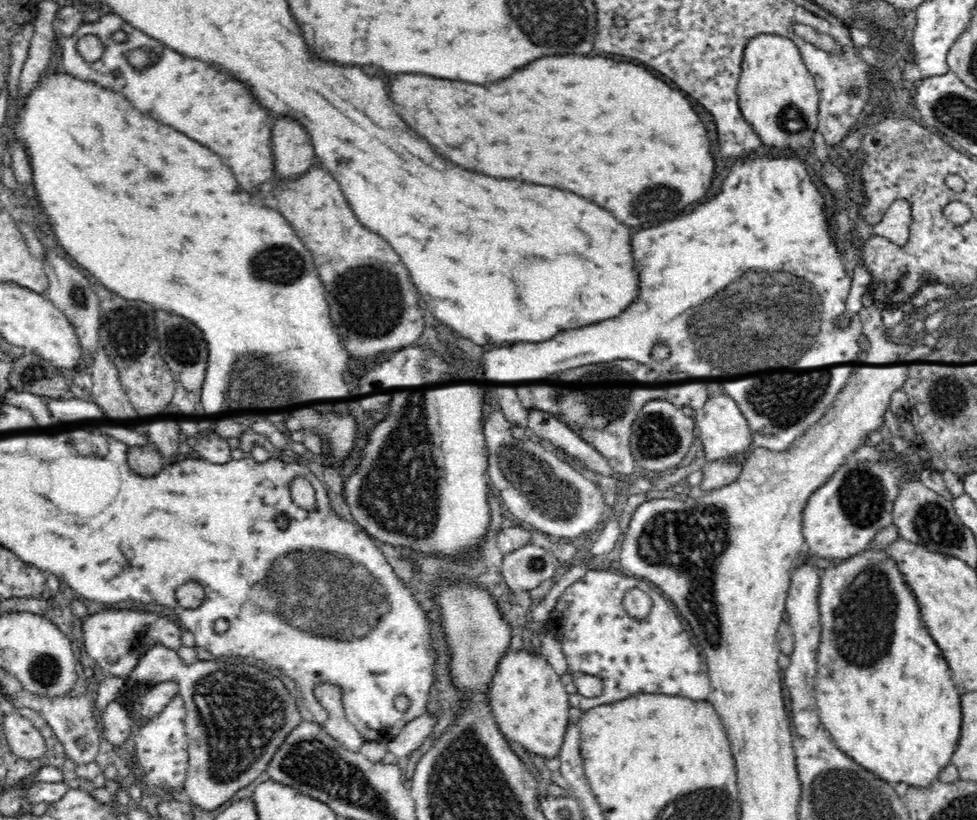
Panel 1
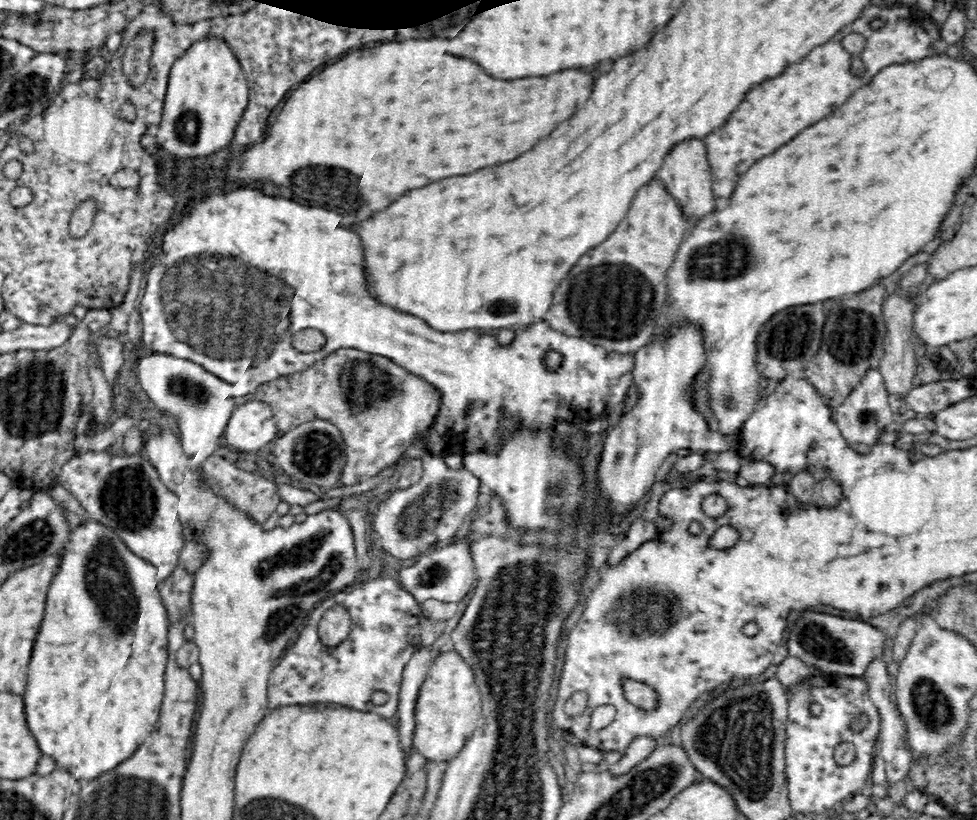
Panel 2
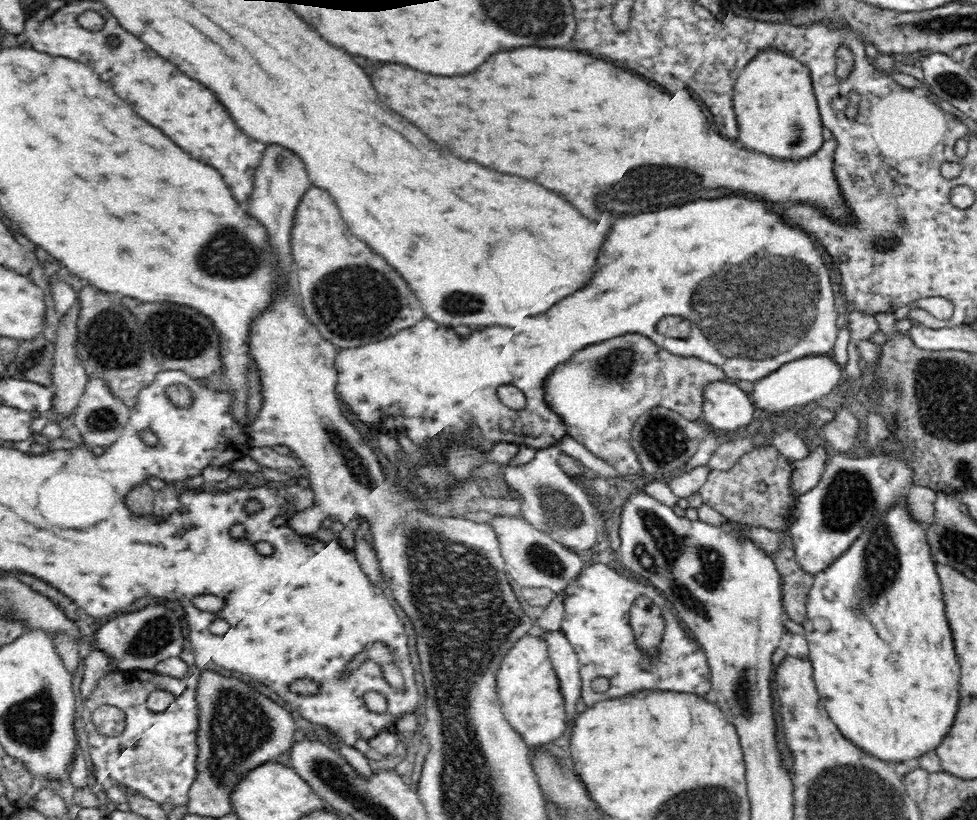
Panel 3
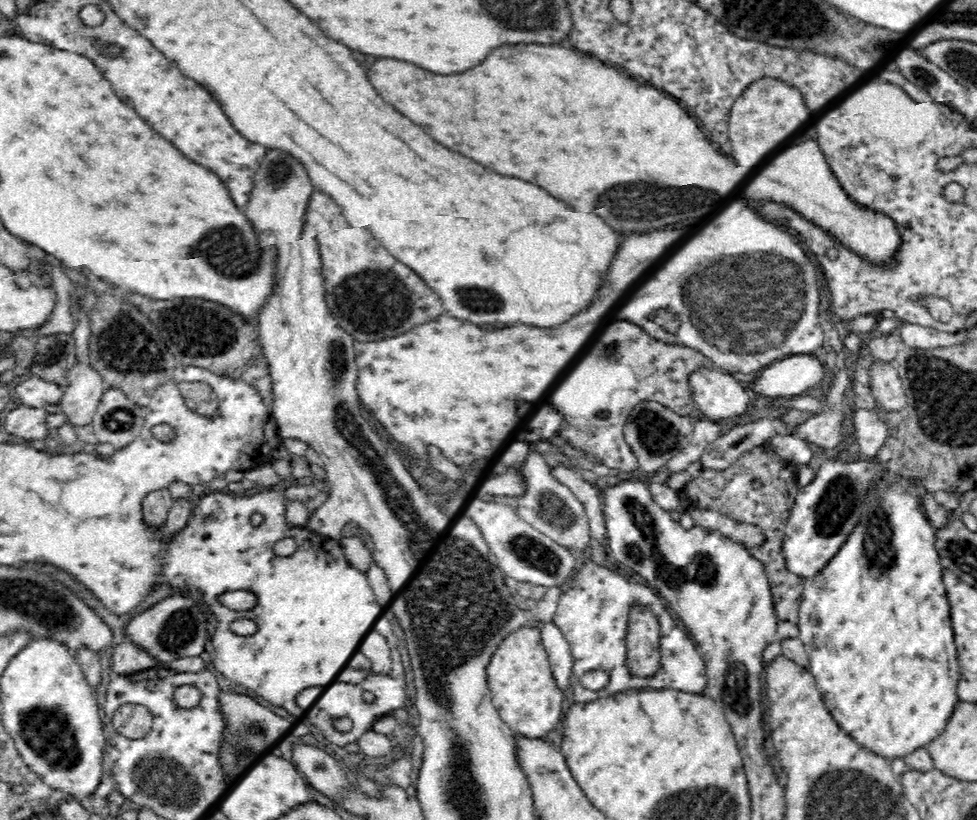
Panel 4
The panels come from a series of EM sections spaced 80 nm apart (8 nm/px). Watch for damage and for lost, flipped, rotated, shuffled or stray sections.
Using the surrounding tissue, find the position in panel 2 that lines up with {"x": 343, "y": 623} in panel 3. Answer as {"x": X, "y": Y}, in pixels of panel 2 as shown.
{"x": 635, "y": 635}

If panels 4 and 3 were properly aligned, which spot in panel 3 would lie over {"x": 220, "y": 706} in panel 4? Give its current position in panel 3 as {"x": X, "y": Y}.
{"x": 208, "y": 692}

